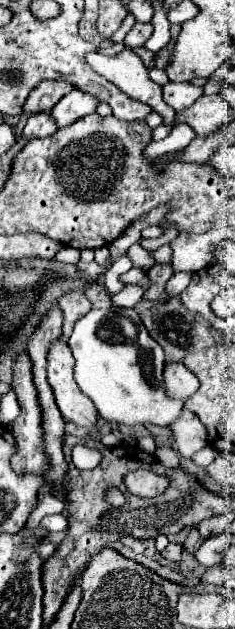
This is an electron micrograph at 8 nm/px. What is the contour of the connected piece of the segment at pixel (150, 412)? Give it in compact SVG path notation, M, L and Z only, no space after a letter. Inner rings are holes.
M101 307L91 309L75 325L69 337L69 349L75 357L73 373L79 389L93 401L99 415L115 425L171 425L183 401L169 399L163 389L163 351L145 331L135 309Z

